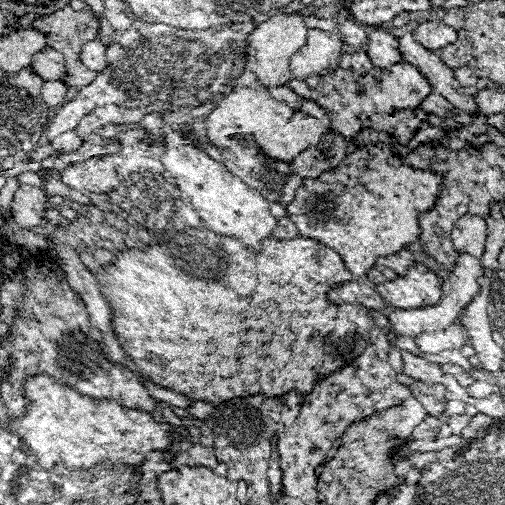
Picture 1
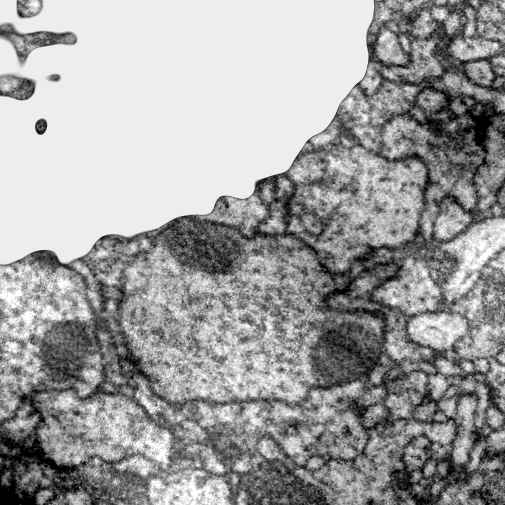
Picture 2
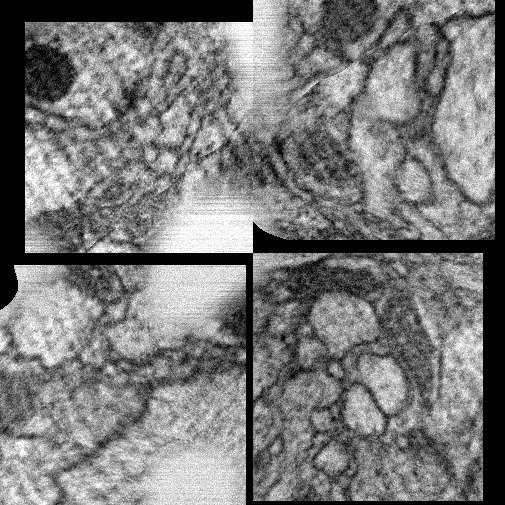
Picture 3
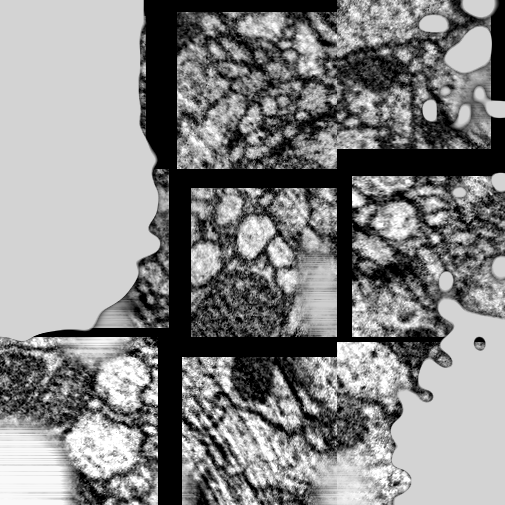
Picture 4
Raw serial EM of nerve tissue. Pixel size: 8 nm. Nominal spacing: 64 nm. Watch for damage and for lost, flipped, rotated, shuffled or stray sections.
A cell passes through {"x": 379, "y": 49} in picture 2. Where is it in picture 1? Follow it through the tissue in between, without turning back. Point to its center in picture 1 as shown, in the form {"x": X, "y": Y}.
{"x": 384, "y": 52}

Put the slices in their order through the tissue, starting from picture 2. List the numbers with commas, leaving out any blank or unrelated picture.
2, 3, 4, 1

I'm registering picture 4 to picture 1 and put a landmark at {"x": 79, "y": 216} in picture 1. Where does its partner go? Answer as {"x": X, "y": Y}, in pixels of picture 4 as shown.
{"x": 459, "y": 230}

